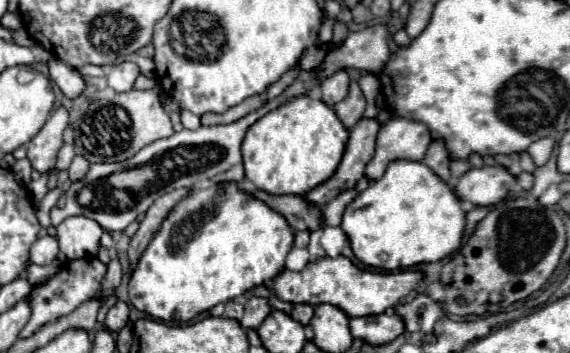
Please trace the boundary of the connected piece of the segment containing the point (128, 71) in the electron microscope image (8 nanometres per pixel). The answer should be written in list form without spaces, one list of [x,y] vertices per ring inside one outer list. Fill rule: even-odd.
[[[120,62],[110,68],[108,72],[108,86],[114,92],[128,92],[134,86],[134,80],[138,78],[140,70],[134,62]]]

